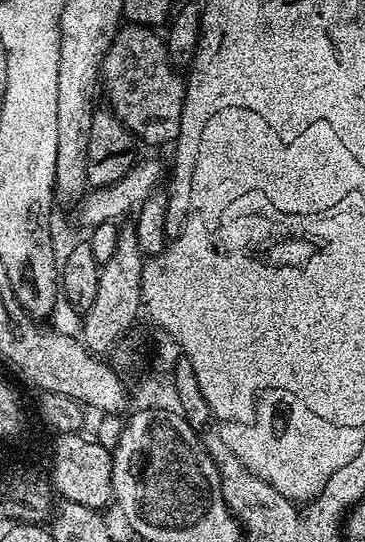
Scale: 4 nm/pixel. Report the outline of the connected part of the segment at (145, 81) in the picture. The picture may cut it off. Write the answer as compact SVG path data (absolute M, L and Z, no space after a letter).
M126 23L117 29L117 36L101 63L100 83L103 85L103 96L109 99L108 107L142 145L172 145L177 139L183 118L185 80L169 61L164 39L157 35L152 28Z

